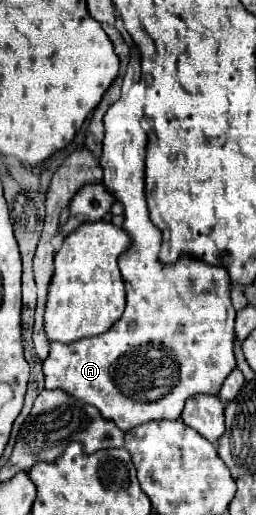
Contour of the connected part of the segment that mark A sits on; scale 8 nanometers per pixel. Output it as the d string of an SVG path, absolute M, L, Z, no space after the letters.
M136 47L130 49L130 63L128 63L128 69L126 69L126 75L124 75L124 85L122 85L122 97L106 111L104 115L104 129L106 129L106 135L104 135L104 149L102 149L102 157L100 157L100 165L104 169L104 185L108 191L112 191L116 195L116 199L124 205L124 231L128 231L128 235L132 237L132 247L120 255L118 259L118 265L120 265L120 271L122 271L122 279L124 279L124 285L126 285L126 311L124 315L114 323L114 327L104 333L104 335L98 335L98 337L92 337L92 339L80 339L76 343L50 343L50 355L44 359L44 377L46 377L46 389L64 389L68 395L88 403L88 405L94 405L100 409L100 413L106 417L106 419L112 419L122 431L130 431L132 427L136 425L142 425L146 421L160 421L160 419L180 419L180 413L184 409L184 403L186 399L194 397L194 395L200 395L200 393L206 393L206 395L218 395L220 393L220 387L226 379L226 375L230 375L238 365L236 365L236 355L234 355L234 319L236 319L236 311L230 303L230 281L228 281L228 273L224 267L212 267L208 263L202 263L198 259L188 259L188 257L182 257L178 259L178 263L174 265L164 265L158 261L158 251L160 251L160 231L156 231L154 223L150 223L150 217L148 217L148 209L146 209L146 199L144 199L144 159L146 159L146 131L140 127L140 121L132 115L132 107L130 107L130 99L128 99L128 93L130 93L130 87L134 83L140 81L140 51Z

